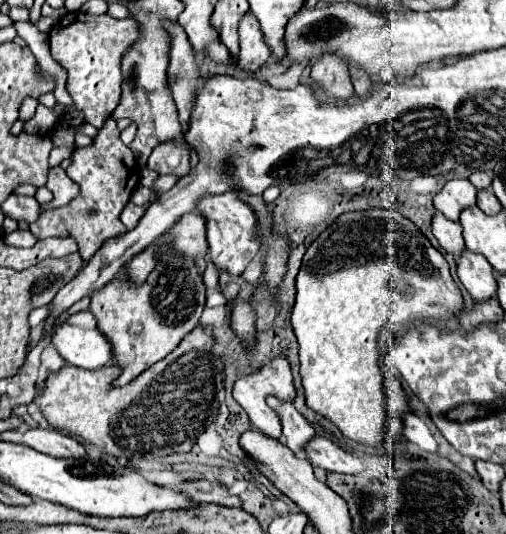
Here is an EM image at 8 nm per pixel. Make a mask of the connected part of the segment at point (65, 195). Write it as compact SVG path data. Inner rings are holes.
M61 166L49 168L47 188L55 194L55 198L51 204L40 205L40 213L65 206L71 200L71 196L77 196L77 184L67 176L67 172Z

